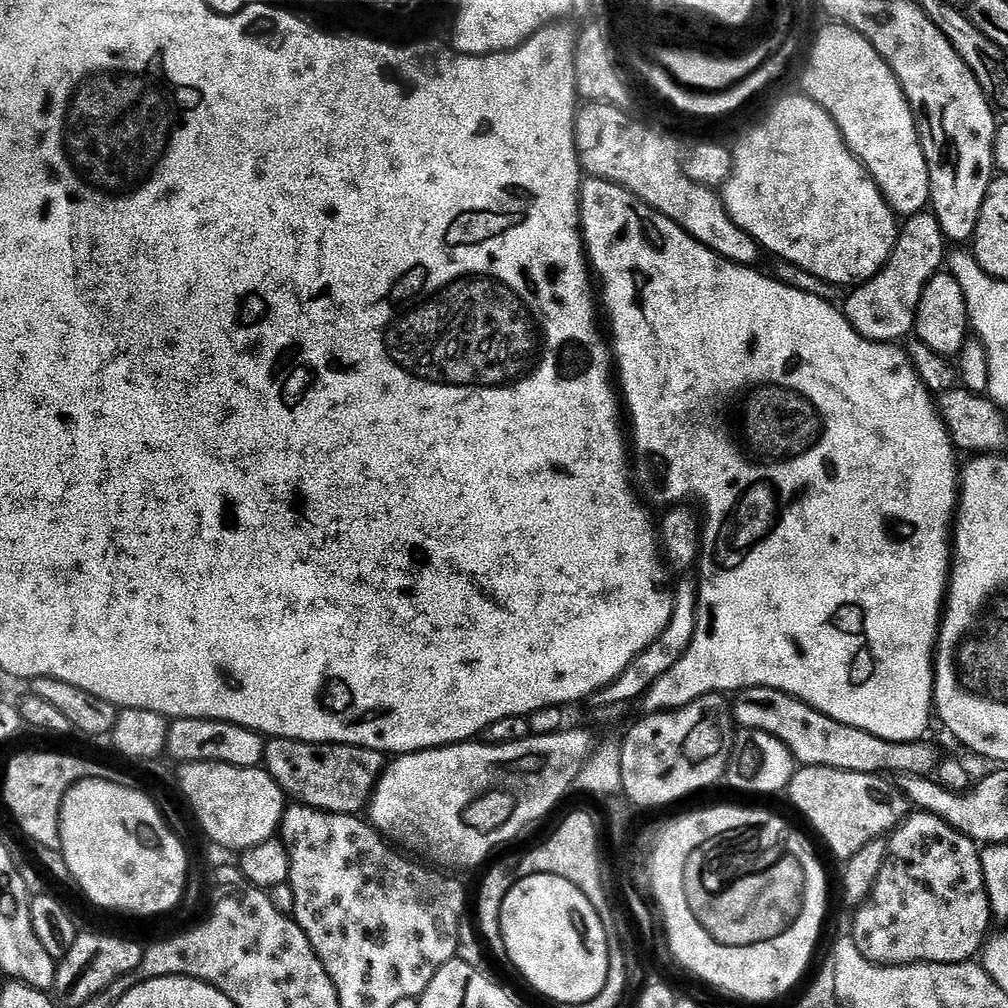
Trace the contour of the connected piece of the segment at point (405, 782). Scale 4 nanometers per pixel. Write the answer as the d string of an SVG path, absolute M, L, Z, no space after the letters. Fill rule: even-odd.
M568 728L565 732L548 732L545 736L533 734L527 736L522 742L510 742L509 744L485 744L483 742L465 742L462 744L449 744L447 748L428 748L424 752L410 752L395 757L392 765L381 771L380 779L376 782L376 788L372 791L372 799L368 801L366 809L367 819L373 828L393 845L399 846L405 853L415 854L433 865L444 868L476 868L499 844L508 844L523 828L531 826L535 820L540 820L564 795L575 785L576 775L583 767L584 762L591 751L589 738L578 728Z

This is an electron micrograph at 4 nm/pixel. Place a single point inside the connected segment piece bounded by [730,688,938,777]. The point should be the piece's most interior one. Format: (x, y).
(816, 741)

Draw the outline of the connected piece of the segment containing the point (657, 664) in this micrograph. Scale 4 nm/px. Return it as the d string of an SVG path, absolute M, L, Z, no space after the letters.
M690 576L681 577L675 585L672 602L671 622L667 624L666 630L639 655L630 666L623 671L614 683L610 683L604 689L596 693L594 700L600 706L620 706L622 702L630 702L641 699L648 688L662 674L669 672L682 658L682 654L693 641L694 626L696 625L697 594L699 583Z

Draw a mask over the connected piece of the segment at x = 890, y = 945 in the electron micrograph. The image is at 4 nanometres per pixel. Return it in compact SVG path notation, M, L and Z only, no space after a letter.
M913 811L891 833L888 857L874 882L874 890L855 909L850 935L858 950L875 964L963 964L971 961L975 957L972 955L983 949L989 935L988 923L994 920L981 857L976 841L928 812Z

